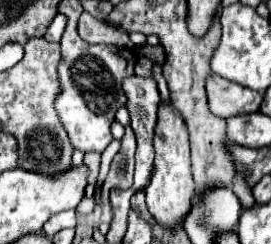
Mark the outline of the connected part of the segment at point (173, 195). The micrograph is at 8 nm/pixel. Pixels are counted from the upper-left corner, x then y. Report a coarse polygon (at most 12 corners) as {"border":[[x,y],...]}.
{"border":[[160,103],[150,215],[182,225],[194,199],[188,131]]}

